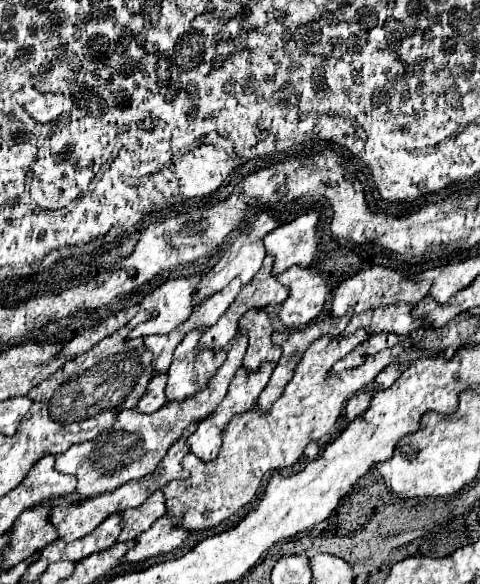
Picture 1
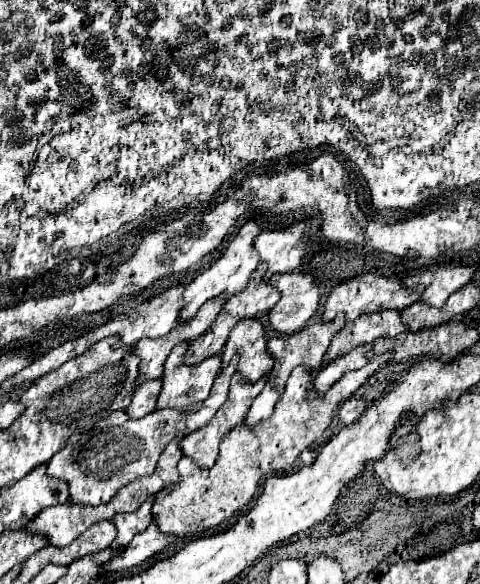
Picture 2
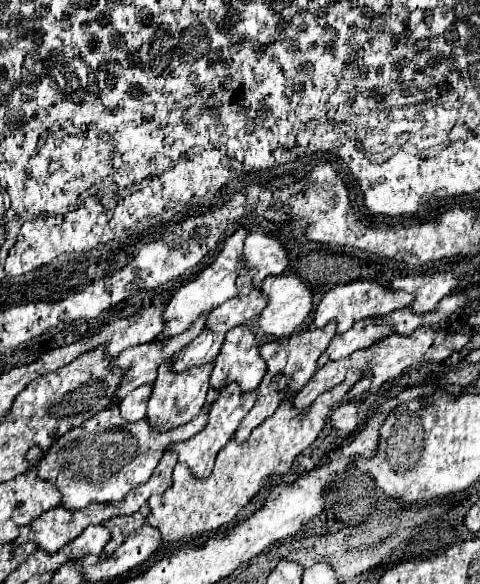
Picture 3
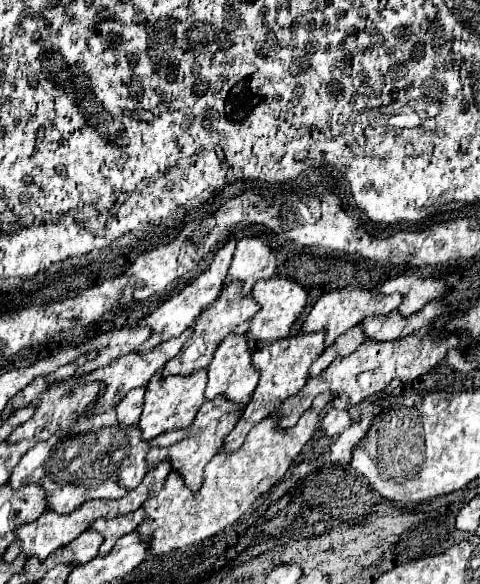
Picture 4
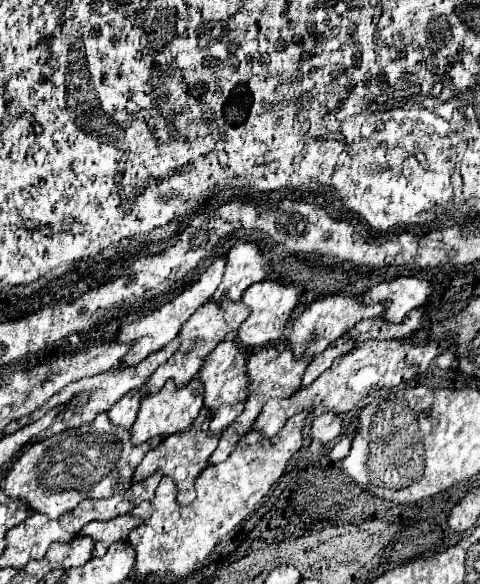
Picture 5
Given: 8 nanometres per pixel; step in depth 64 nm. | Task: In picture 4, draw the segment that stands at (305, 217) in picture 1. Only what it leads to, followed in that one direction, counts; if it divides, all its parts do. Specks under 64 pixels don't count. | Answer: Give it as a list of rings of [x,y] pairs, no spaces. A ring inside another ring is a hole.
[[[246,236],[238,242],[238,248],[234,252],[234,260],[228,272],[228,282],[242,280],[242,292],[248,296],[252,292],[252,286],[258,280],[276,276],[276,254],[274,250],[258,236]]]

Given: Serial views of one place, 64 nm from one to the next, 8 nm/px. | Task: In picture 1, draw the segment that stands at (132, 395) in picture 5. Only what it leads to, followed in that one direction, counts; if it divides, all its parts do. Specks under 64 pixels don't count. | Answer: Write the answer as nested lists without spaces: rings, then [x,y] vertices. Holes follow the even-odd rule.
[[[166,372],[156,374],[156,376],[152,378],[152,382],[148,384],[148,390],[146,390],[146,394],[142,396],[142,400],[138,402],[136,410],[146,412],[146,414],[160,410],[160,408],[166,404],[166,396],[164,396],[166,380],[168,380],[168,374],[166,374]]]

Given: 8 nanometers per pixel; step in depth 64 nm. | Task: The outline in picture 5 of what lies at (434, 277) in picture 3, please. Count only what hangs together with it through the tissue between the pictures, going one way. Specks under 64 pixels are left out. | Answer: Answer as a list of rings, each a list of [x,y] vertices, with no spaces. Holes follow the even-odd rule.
[[[397,276],[390,282],[374,286],[366,294],[366,300],[368,304],[386,302],[388,310],[384,312],[384,320],[400,322],[410,310],[422,306],[430,296],[432,286],[428,280],[418,280],[414,276]]]

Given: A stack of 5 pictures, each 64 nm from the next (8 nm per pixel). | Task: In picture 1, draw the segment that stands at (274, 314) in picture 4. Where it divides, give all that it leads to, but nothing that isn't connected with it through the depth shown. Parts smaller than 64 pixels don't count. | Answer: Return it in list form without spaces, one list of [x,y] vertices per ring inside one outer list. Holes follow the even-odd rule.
[[[292,266],[276,276],[280,284],[290,288],[290,296],[280,304],[280,320],[286,328],[300,328],[316,320],[330,298],[328,280],[314,268]]]

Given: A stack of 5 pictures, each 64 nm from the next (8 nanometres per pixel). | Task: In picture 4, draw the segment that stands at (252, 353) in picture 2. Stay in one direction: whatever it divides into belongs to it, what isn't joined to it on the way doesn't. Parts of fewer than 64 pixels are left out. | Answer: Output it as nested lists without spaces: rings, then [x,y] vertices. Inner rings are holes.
[[[230,332],[222,344],[218,346],[214,360],[208,366],[208,386],[206,386],[206,398],[212,400],[218,394],[228,396],[230,400],[238,402],[238,404],[248,404],[252,400],[254,388],[258,384],[260,378],[260,370],[252,366],[252,350],[250,350],[250,342],[244,334],[236,334]]]

